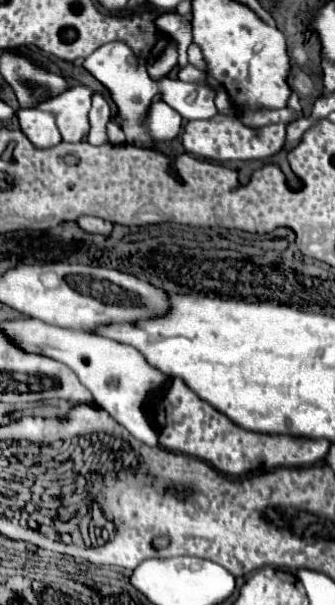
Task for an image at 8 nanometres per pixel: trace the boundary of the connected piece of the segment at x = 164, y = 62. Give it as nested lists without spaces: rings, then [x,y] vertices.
[[[171,39],[171,41],[165,45],[163,53],[147,67],[147,71],[149,71],[149,75],[153,75],[155,79],[159,79],[159,77],[165,77],[175,65],[177,65],[177,43]]]

